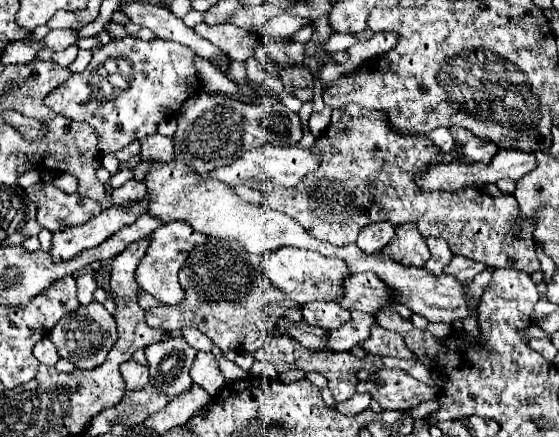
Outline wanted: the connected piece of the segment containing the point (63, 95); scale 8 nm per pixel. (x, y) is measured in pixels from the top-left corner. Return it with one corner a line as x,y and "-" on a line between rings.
132,36
114,38
106,46
94,50
92,62
86,66
84,72
74,74
66,84
62,84
60,88
46,94
44,104
50,110
54,110
56,114
62,114
72,120
88,122
92,128
96,128
96,132
100,136
102,154
118,152
134,140
156,134
160,120
170,114
176,114
180,110
180,104
184,100
188,100
188,96
192,96
200,90
194,58
196,58
196,52
192,52
190,48
162,40
162,38
154,38
150,42
144,42
144,40
132,38

